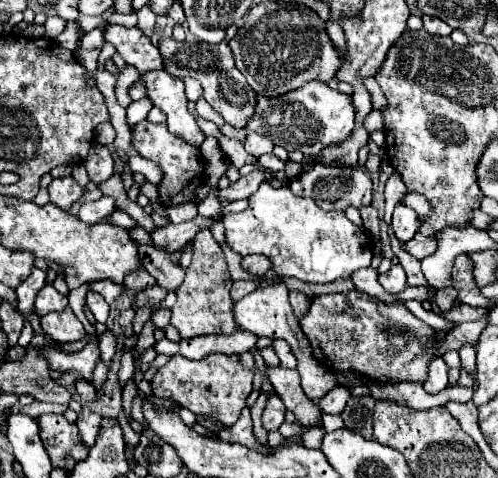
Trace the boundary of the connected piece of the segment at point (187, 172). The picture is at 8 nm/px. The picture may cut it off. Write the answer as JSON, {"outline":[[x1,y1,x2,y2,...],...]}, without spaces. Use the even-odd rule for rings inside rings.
{"outline":[[143,120,133,128,131,144,143,158,157,162,157,166,161,168,163,178,157,184,157,194,163,208,171,208,195,200,195,192,203,184,203,172,205,172,205,162,201,160,201,152,197,146,187,144,179,136,173,136,167,130,167,124,151,124,149,120]]}

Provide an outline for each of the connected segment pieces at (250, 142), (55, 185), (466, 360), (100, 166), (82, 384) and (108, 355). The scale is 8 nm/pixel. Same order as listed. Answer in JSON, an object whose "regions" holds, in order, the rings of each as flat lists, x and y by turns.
{"regions":[[[247,136,245,140,245,150,253,156,263,156,263,154,269,154,273,150,273,142,265,136]],[[63,176,63,178,55,178,51,184,49,184,49,196,51,196,51,202,55,206,59,206,61,210,69,210,73,202,77,202,85,188,81,188,73,176]],[[465,342,459,350,459,356,461,356,461,362,463,362,463,368,467,368,469,372,475,370,475,346,471,342]],[[95,144,83,164,85,164,89,180,93,184,101,184,113,176,113,158,111,158,111,152,107,150,107,146]],[[75,380,75,390,77,390,81,402,91,402,97,396,97,390,93,388,93,384,89,384,85,380]],[[107,330,99,336,99,352,101,352,101,360,107,368,111,366,111,360,115,356,115,344,117,344,117,338,111,330]]]}

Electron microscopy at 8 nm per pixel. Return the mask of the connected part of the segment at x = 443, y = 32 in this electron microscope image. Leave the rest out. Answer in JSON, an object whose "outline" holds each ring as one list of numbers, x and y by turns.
{"outline":[[423,14,421,16,423,18,423,28,427,30,427,32,431,32,431,34,437,34,437,36,449,36,451,34,451,26,447,26,443,20,439,20,439,18,431,18,431,16,427,16,427,14]]}

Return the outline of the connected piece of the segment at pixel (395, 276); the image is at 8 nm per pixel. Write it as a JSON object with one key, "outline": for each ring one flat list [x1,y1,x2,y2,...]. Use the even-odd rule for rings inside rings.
{"outline":[[395,264,395,266,391,266,391,270,387,274,381,274,379,282,389,294,399,294,409,286,407,284,407,274,405,274,401,264]]}

